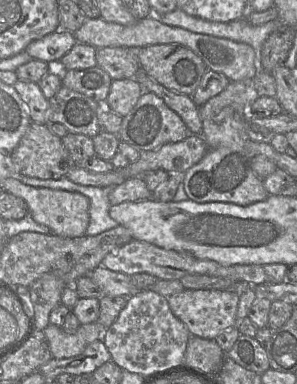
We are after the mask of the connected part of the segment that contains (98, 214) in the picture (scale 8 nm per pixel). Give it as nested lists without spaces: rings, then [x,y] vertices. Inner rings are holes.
[[[18,175],[18,180],[31,187],[47,188],[76,192],[89,199],[89,225],[86,235],[95,236],[117,226],[120,226],[109,215],[112,206],[109,201],[110,188],[84,186],[68,180],[66,177],[58,180],[41,180],[29,176]]]

